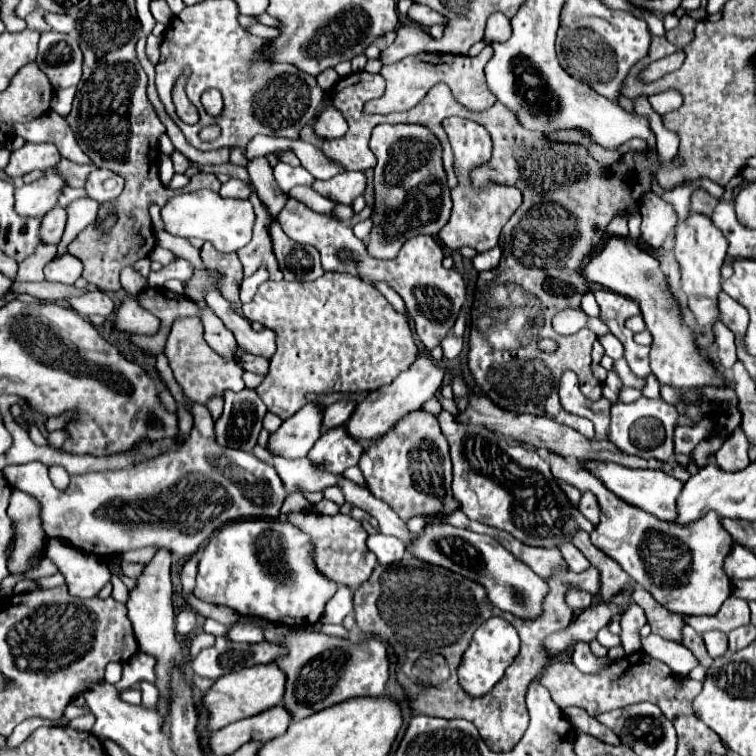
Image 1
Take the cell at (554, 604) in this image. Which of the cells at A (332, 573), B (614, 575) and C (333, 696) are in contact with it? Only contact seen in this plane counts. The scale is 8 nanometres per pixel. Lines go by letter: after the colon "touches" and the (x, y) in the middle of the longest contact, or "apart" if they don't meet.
A: touches (368, 578)
B: touches (598, 577)
C: touches (379, 637)

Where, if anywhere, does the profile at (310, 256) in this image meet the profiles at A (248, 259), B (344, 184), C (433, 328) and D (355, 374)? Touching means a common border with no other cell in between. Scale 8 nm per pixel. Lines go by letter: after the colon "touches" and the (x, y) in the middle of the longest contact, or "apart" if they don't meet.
A: touches (272, 250)
B: apart
C: touches (301, 243)
D: touches (303, 280)

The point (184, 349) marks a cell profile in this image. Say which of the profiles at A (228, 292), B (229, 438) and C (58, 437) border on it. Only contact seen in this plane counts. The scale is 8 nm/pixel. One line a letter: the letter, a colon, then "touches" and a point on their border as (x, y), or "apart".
A: apart
B: touches (232, 390)
C: apart

